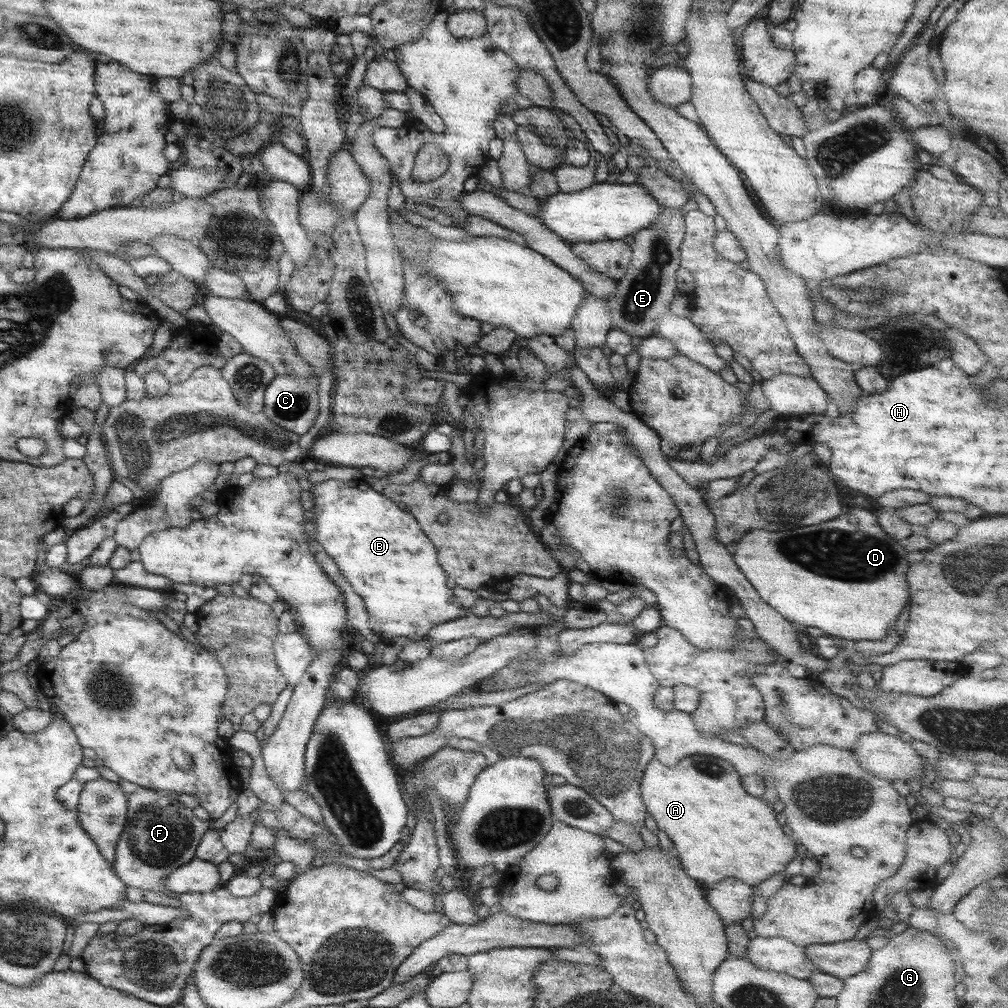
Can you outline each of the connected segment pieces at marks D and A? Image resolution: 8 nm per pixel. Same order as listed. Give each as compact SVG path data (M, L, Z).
M853 508L837 516L835 522L829 520L823 524L793 526L789 530L777 532L750 530L733 544L735 551L731 556L757 596L799 629L817 628L829 637L837 636L851 643L858 640L881 640L909 602L906 570L910 562L906 558L908 553L898 542L889 538L884 530L881 532L873 514L876 512Z
M694 754L682 758L673 767L665 767L652 758L643 770L639 792L646 811L656 822L656 828L662 830L673 843L672 851L679 859L684 873L707 887L725 878L756 886L784 870L786 864L797 856L796 842L781 831L771 806L761 798L745 794L740 776L724 760Z

